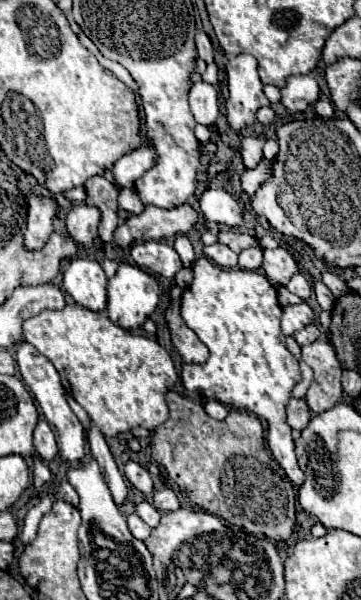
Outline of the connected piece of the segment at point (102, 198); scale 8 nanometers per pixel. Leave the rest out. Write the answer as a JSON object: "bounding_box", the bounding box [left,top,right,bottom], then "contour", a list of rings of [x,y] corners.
{"bounding_box":[86,175,118,243],"contour":[[[102,175],[90,177],[86,181],[86,191],[88,191],[86,203],[90,207],[98,207],[98,211],[102,213],[98,235],[104,243],[110,243],[112,233],[118,227],[118,191]]]}

